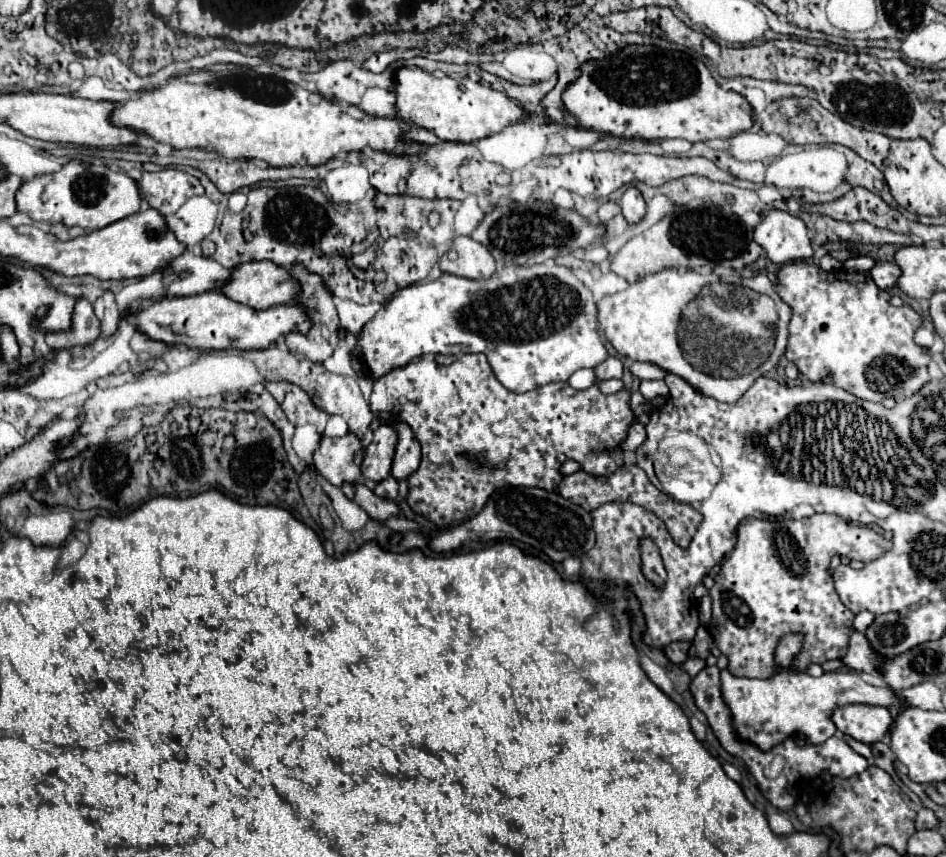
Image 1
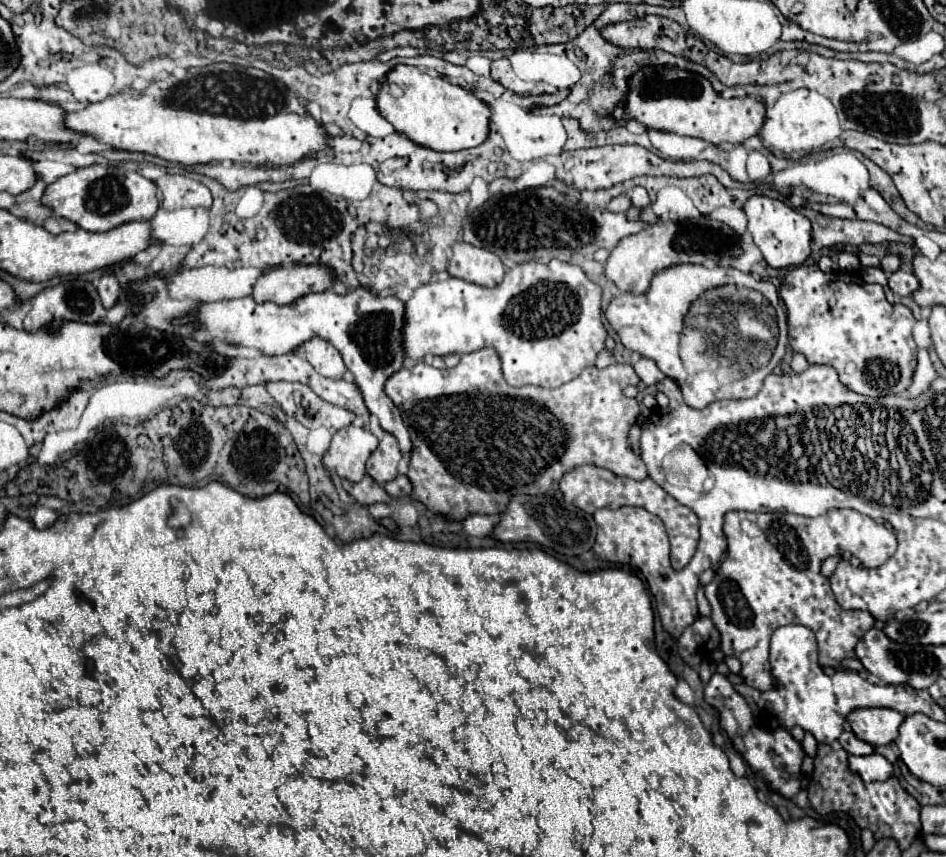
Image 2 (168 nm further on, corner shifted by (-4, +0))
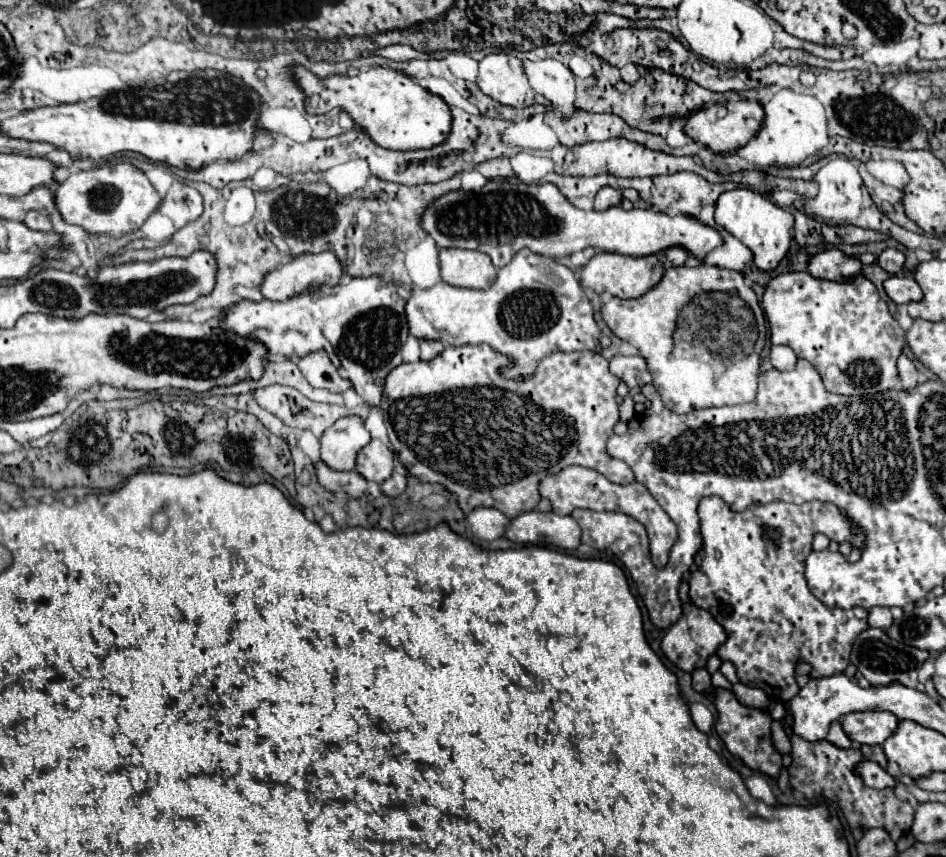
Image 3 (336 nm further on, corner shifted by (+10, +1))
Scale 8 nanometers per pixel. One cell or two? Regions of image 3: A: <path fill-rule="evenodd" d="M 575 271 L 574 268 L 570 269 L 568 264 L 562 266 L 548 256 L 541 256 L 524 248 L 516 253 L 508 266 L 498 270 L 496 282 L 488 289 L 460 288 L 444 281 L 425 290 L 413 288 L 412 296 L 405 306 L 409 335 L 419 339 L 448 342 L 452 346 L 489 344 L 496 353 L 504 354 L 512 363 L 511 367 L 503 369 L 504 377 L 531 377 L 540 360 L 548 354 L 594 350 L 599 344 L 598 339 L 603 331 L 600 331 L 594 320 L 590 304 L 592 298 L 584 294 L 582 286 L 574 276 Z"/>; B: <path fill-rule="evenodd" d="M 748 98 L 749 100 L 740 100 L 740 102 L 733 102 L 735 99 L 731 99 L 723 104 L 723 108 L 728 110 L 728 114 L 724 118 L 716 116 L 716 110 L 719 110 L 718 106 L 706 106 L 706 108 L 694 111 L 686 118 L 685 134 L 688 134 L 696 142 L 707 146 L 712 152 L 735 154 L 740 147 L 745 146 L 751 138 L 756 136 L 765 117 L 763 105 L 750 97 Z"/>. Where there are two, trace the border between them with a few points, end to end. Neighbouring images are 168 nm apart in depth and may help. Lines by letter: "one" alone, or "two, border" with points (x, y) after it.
A: one
B: one

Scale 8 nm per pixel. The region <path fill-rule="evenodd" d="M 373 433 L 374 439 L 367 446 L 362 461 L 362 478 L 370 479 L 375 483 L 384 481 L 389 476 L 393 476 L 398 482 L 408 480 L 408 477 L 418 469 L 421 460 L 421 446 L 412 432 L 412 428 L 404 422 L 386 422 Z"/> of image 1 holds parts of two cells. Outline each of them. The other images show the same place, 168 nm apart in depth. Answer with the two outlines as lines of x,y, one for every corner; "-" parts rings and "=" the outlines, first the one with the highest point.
392,422
380,425
373,433
374,439
362,461
361,476
378,483
391,476
398,436
=
394,422
394,429
398,436
391,476
398,482
408,480
408,477
418,469
421,460
421,446
412,428
404,422

